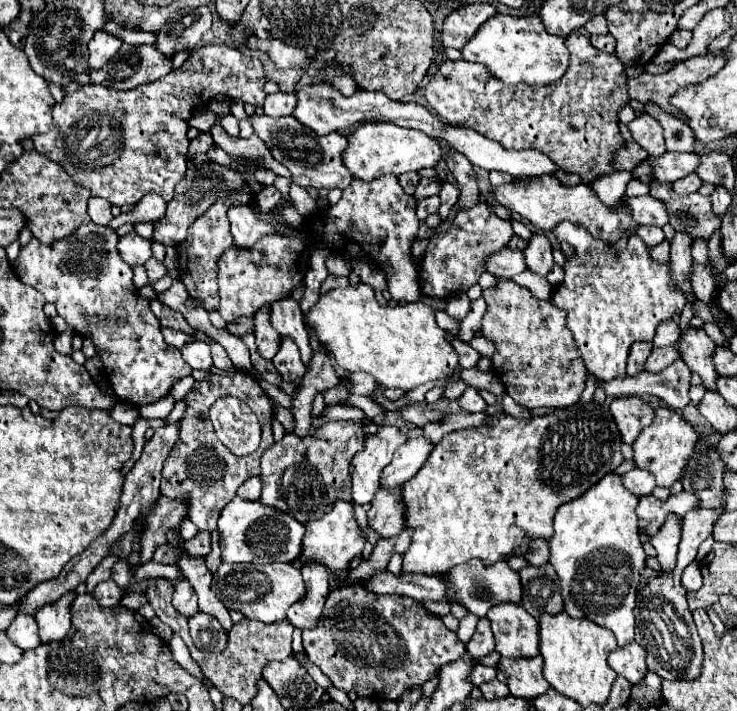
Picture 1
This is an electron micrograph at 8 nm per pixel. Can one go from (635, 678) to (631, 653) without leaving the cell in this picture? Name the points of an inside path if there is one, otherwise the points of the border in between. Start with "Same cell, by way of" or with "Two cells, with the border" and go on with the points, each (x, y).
Same cell, by way of (632, 664)

